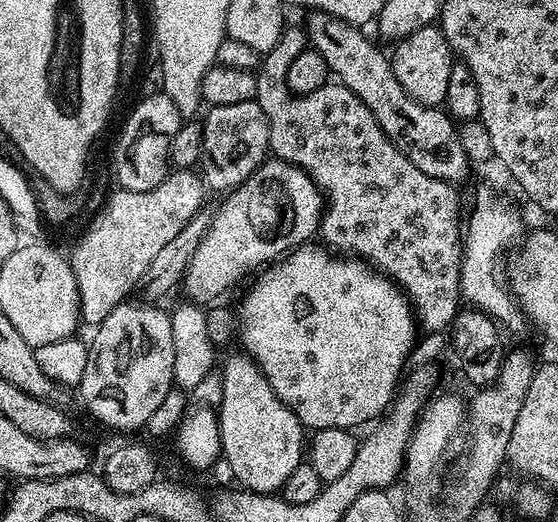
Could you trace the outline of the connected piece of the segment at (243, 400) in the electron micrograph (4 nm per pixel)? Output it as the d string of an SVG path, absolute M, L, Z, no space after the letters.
M230 357L222 369L222 406L217 406L218 430L222 440L221 456L226 457L226 465L234 472L239 486L252 493L274 495L281 490L282 484L304 461L304 426L298 417L272 391L268 379L258 370L258 365L249 357Z

